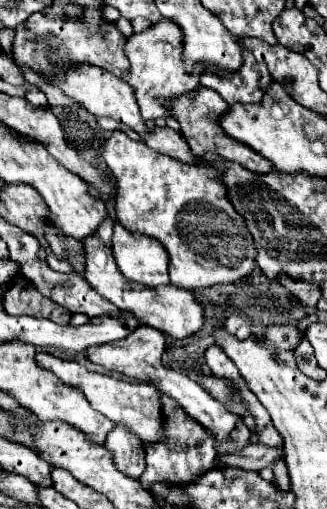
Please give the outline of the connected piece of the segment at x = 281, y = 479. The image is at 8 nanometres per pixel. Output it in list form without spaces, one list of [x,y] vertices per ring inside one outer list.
[[[280,457],[280,461],[276,461],[276,465],[272,465],[272,471],[274,471],[276,485],[282,491],[288,491],[290,489],[290,477],[288,477],[288,469],[286,469],[286,463],[284,463],[284,457]]]

